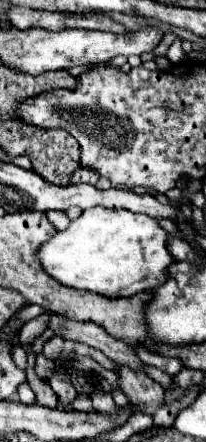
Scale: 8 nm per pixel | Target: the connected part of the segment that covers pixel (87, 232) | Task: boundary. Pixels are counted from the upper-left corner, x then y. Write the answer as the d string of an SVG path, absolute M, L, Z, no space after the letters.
M94 207L86 209L68 229L58 231L46 241L38 259L46 273L66 287L94 291L106 297L132 297L140 291L152 291L168 279L168 267L176 261L168 251L168 233L148 215L124 209Z

